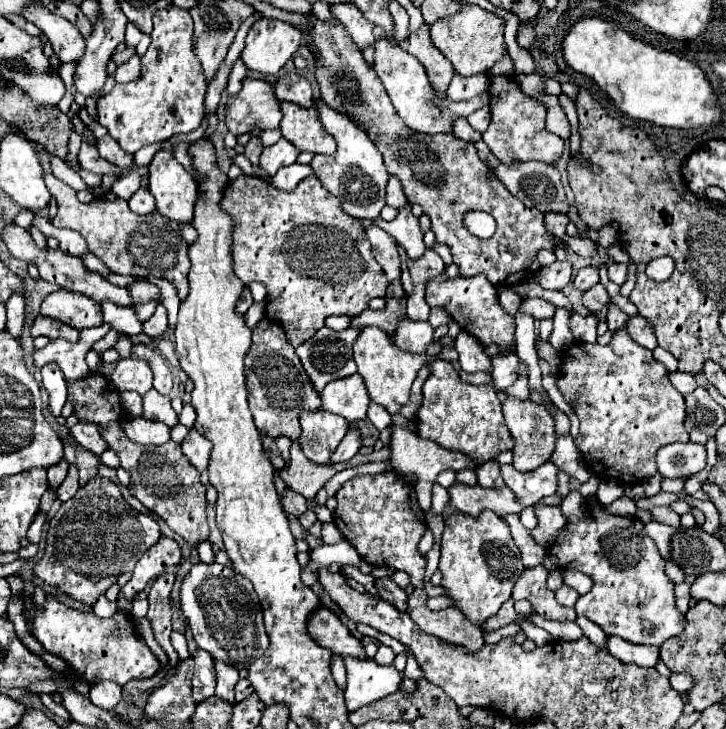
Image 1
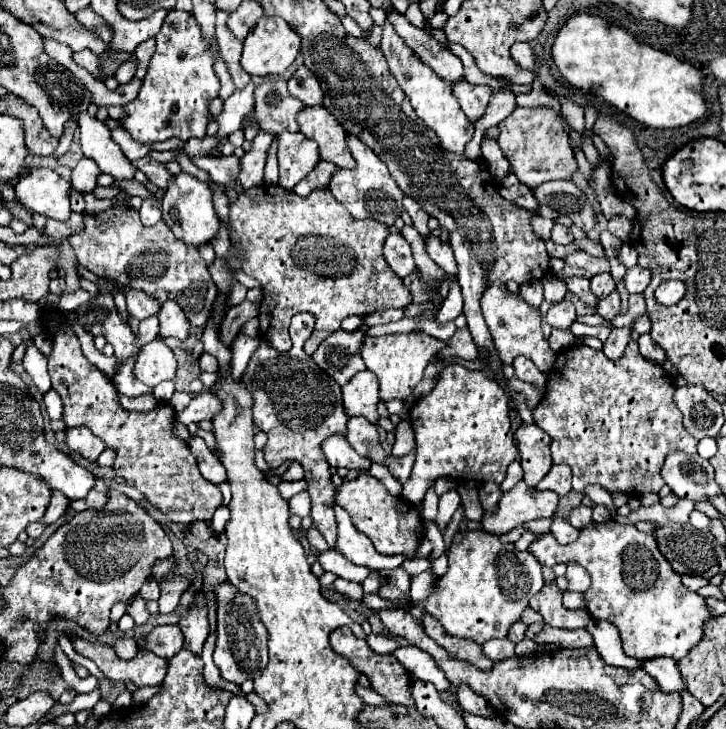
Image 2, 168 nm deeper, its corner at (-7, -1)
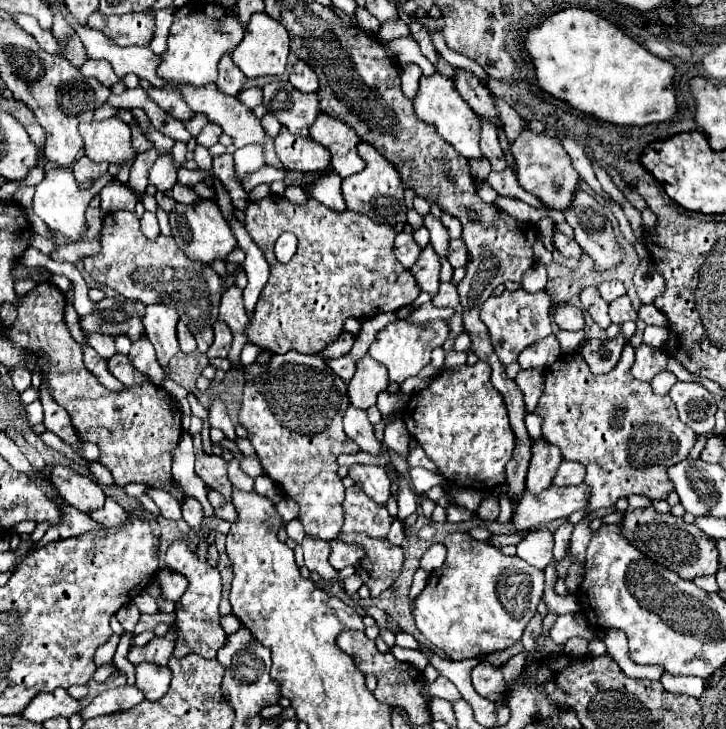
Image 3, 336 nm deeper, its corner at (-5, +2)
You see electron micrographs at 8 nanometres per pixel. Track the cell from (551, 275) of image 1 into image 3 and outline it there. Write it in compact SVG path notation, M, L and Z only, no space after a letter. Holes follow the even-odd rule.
M585 288L581 292L581 304L583 308L589 312L589 316L605 330L609 328L611 320L609 320L609 312L607 312L607 302L599 296L599 290L597 288Z

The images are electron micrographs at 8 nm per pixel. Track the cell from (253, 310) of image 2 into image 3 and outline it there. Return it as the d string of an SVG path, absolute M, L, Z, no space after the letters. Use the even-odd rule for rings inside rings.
M225 322L215 324L215 342L207 350L207 358L227 358L227 352L231 348L231 330Z

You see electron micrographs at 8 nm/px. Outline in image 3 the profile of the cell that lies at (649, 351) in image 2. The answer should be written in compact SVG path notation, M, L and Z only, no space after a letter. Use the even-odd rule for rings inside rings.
M641 344L639 348L635 348L635 364L631 368L631 374L641 382L651 382L653 376L665 368L665 364L667 364L665 352Z

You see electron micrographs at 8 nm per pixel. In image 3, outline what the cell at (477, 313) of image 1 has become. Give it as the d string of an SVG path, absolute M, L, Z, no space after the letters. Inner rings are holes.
M503 290L499 296L489 296L483 302L481 320L489 328L495 354L499 356L501 364L507 366L511 362L517 362L519 354L527 346L551 334L551 298L547 296L547 292L529 294L525 290L515 290L515 292Z

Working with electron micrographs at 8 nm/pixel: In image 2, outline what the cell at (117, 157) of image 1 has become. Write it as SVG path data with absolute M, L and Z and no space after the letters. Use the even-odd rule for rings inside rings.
M145 157L143 159L143 173L147 175L147 179L151 181L151 183L155 183L159 189L167 189L167 183L169 183L169 179L171 179L171 173L165 169L165 165L163 163L159 163L159 161L155 161L155 159L151 159L151 157Z

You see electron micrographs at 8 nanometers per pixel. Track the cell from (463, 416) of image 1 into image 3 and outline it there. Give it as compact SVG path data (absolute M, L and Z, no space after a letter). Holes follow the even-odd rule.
M479 360L475 366L441 370L429 388L409 398L403 422L451 484L487 490L505 482L505 464L511 460L515 438L505 402L489 380L489 364Z

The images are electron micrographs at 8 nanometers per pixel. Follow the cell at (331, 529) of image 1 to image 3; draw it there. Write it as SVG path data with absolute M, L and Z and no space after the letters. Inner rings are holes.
M287 352L281 356L275 354L271 358L271 364L267 366L251 364L243 370L243 374L245 374L245 392L239 412L239 424L247 430L265 474L275 484L281 486L287 498L299 504L299 520L309 536L317 536L321 540L335 540L343 524L341 504L345 498L345 486L341 482L341 476L337 474L339 470L337 458L341 454L359 452L357 444L345 436L341 424L343 414L349 406L347 382L343 382L321 356L317 354L305 356L299 352Z

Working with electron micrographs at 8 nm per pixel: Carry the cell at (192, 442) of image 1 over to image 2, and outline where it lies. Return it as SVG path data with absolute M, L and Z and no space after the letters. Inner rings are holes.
M191 437L189 439L189 447L191 447L191 453L195 455L197 463L199 463L199 471L201 475L211 481L211 483L219 483L219 481L225 481L225 469L221 465L221 461L215 457L215 453L205 445L203 439L199 437Z

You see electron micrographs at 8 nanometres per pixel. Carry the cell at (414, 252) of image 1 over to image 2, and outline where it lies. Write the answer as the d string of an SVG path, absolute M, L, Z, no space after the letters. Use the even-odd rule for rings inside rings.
M425 235L425 249L429 253L429 257L447 273L447 275L457 275L457 263L453 257L453 251L449 247L449 243L441 243L435 235Z

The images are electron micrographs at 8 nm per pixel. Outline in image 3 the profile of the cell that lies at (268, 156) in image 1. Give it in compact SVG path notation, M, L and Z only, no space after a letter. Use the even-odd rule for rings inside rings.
M285 126L275 138L275 152L283 162L285 170L319 172L329 168L329 150L317 144L313 138L293 136Z

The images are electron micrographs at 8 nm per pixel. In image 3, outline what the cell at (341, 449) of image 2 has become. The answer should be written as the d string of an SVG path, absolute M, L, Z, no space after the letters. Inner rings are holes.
M351 466L349 476L361 486L361 490L377 504L387 506L389 500L389 478L381 466Z

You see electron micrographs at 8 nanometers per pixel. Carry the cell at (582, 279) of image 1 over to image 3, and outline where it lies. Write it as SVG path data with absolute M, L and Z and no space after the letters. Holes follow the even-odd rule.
M607 280L607 282L603 282L603 284L599 286L599 292L601 292L601 298L603 298L605 302L613 302L613 300L617 300L619 296L625 294L625 284L619 282L619 280Z

